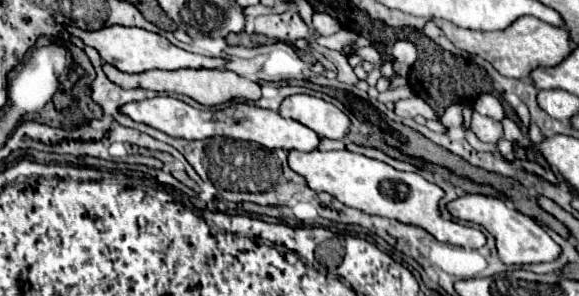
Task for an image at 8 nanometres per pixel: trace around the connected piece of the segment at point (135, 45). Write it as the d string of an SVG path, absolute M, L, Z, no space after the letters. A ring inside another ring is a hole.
M67 25L65 29L71 35L79 37L85 45L97 49L103 63L109 63L123 73L143 73L143 71L149 71L149 69L219 69L219 67L225 65L223 59L213 59L213 57L203 57L203 55L189 53L189 51L179 49L173 43L169 43L163 35L151 33L151 31L145 31L145 29L139 29L139 27L111 25L111 27L103 27L99 31L83 31L79 27Z

